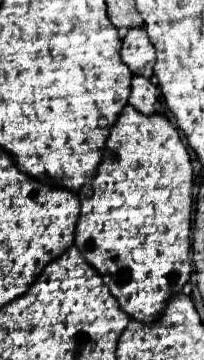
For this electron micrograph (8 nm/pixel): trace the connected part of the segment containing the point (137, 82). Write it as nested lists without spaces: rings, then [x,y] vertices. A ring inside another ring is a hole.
[[[133,75],[129,105],[133,105],[137,111],[145,115],[151,115],[155,111],[157,97],[159,97],[159,89],[153,85],[151,79],[145,79],[143,75]]]

